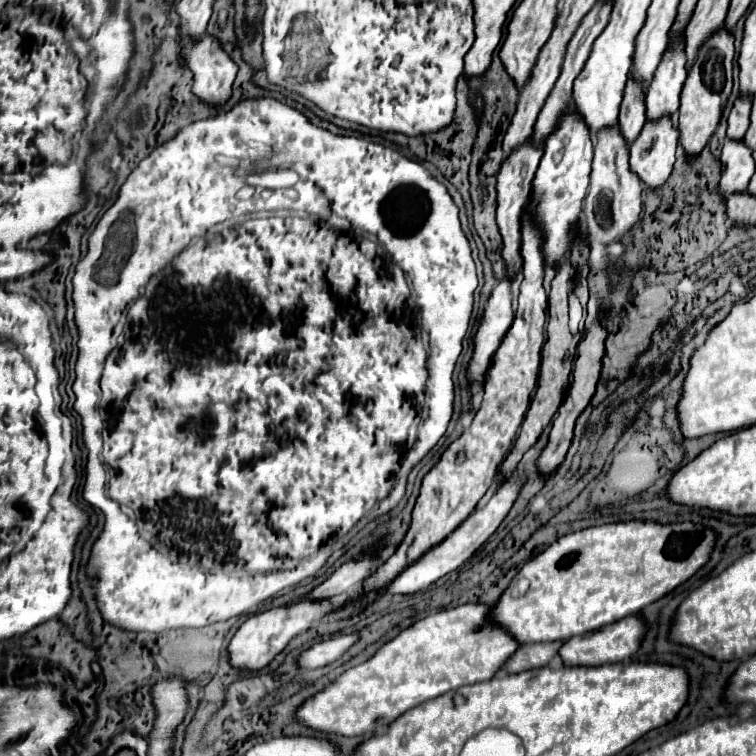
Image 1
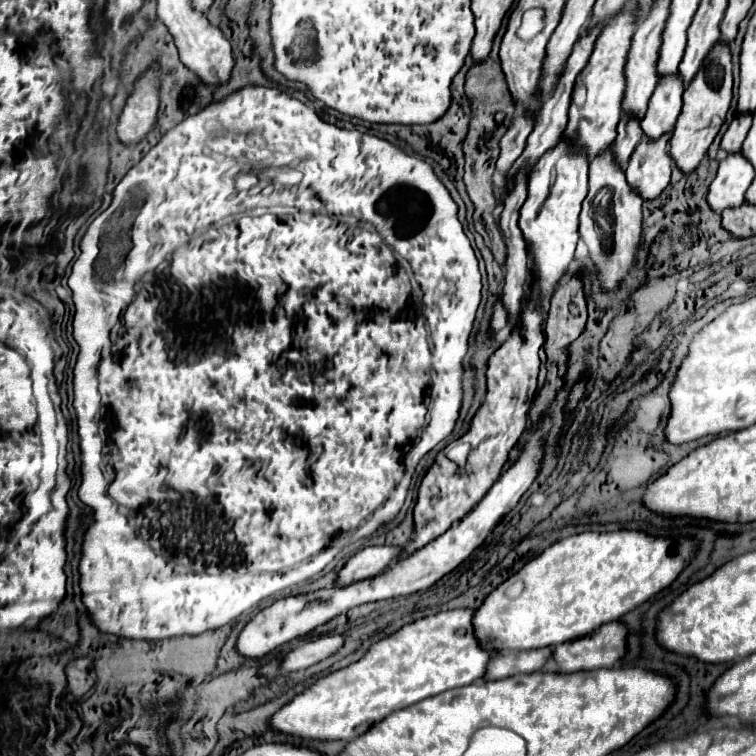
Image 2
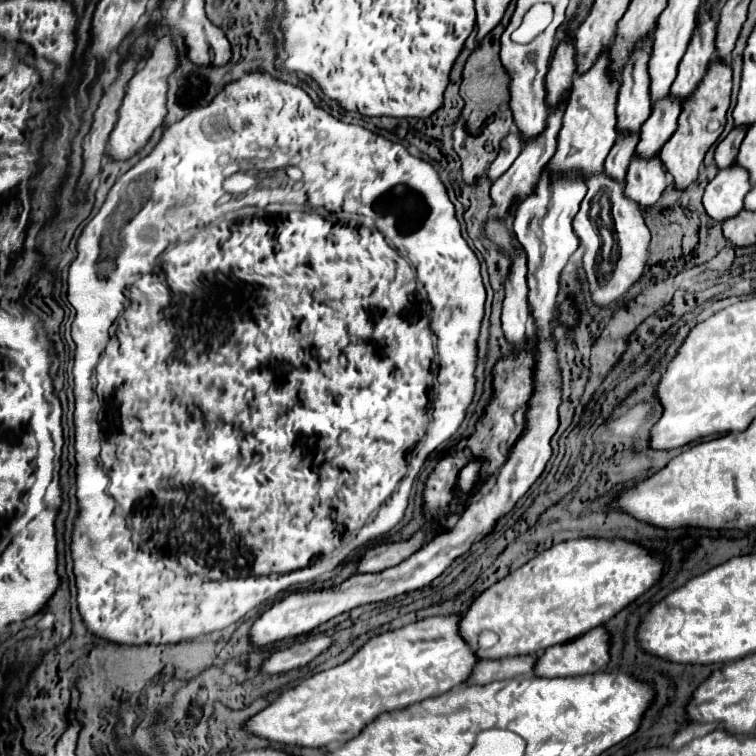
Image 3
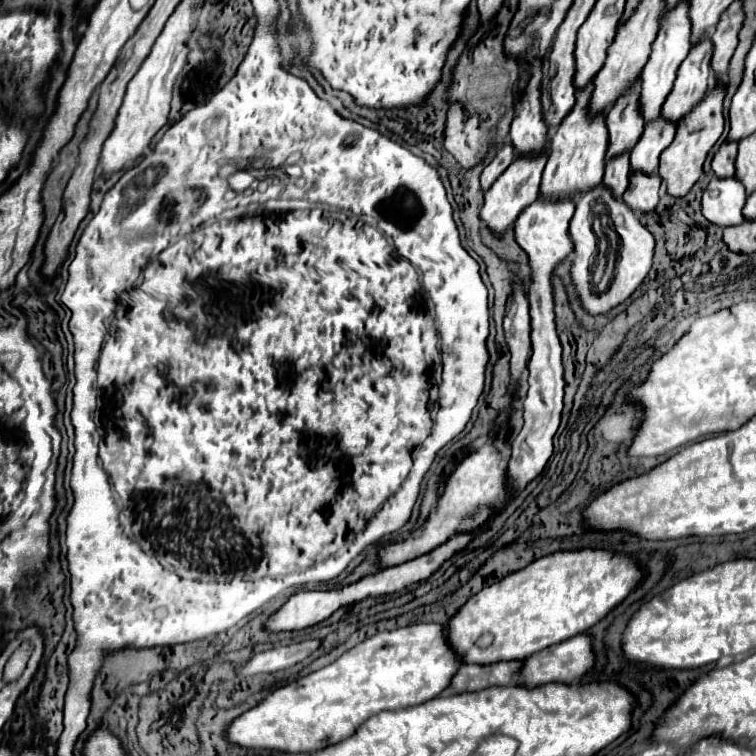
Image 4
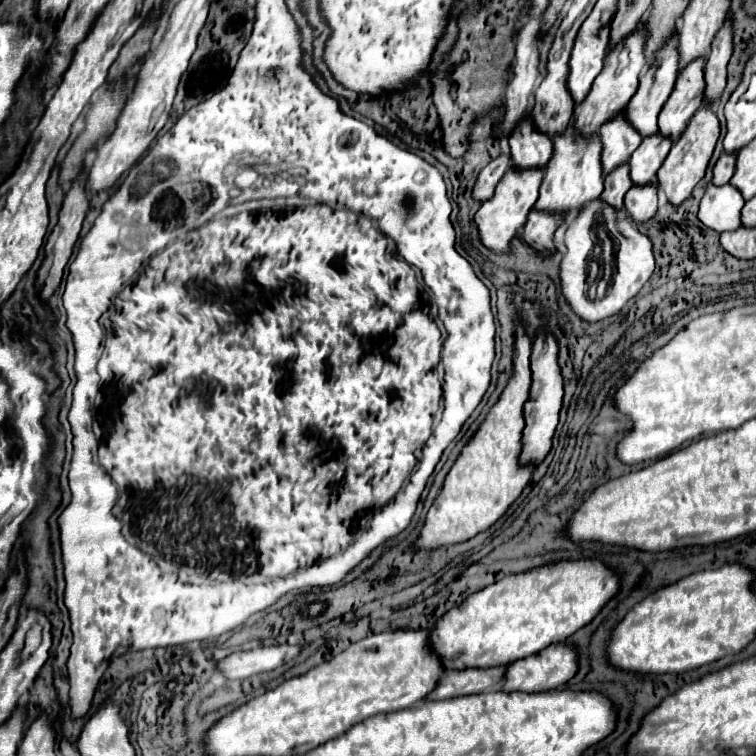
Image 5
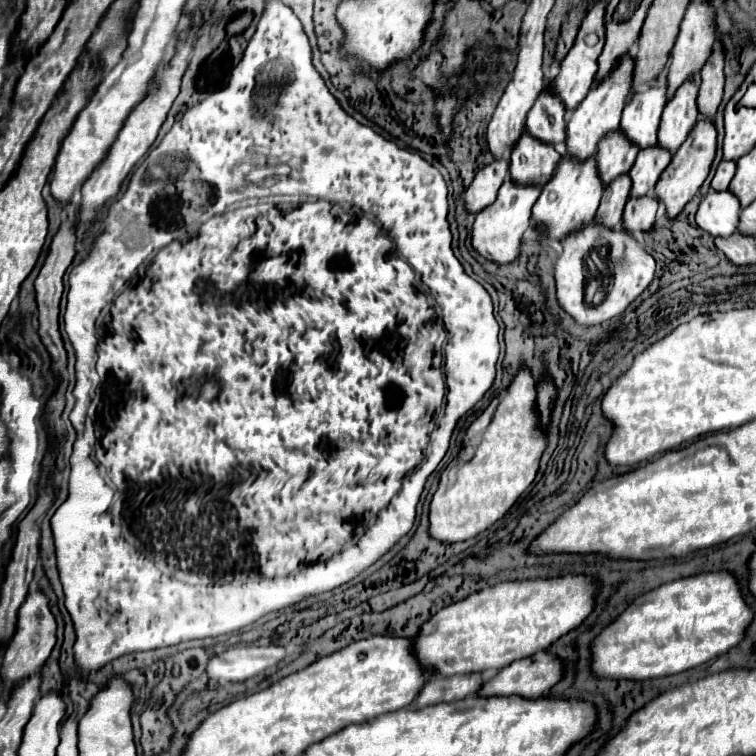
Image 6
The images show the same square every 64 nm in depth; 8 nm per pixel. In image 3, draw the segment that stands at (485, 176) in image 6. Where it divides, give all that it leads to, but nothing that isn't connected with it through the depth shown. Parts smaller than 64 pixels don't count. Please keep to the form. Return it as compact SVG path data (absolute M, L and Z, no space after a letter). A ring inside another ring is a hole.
M510 132L510 134L500 142L500 154L498 154L498 158L490 164L488 176L490 176L492 180L496 180L498 176L502 176L502 174L512 166L512 162L516 160L516 156L522 152L522 146L524 146L524 142L520 140L520 132Z

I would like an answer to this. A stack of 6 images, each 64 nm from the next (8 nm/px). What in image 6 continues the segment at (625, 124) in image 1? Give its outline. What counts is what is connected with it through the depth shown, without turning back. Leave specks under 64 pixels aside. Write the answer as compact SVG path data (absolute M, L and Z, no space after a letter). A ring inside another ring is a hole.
M618 176L616 180L612 180L612 184L608 184L608 188L604 188L602 200L600 200L600 208L598 208L598 220L604 226L618 226L622 220L622 212L624 212L624 204L630 196L630 176Z

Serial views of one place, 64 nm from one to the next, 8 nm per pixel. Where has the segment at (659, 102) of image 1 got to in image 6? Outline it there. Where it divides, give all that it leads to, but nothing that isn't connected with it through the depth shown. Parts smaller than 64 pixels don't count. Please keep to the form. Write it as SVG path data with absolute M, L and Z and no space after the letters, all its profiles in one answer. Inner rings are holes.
M656 144L656 148L642 148L634 160L634 166L630 168L630 178L632 178L632 192L630 196L644 196L650 194L660 178L660 172L668 166L670 162L670 152L664 152Z

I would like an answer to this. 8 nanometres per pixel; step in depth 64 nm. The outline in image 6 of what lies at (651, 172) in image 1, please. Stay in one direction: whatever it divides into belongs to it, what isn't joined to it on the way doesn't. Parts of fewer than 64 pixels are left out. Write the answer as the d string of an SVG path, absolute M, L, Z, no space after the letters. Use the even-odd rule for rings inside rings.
M632 196L628 198L628 204L624 208L624 220L622 226L636 234L636 232L646 232L652 228L654 224L654 216L658 210L658 200L652 196L642 196L640 200L632 200Z

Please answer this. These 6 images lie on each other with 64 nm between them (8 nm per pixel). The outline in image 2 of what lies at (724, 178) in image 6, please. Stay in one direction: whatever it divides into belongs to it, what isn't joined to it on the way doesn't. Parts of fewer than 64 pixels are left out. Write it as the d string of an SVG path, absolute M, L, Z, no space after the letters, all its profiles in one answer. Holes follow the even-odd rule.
M738 112L722 138L722 148L726 152L738 152L746 134L748 134L750 124L752 124L752 116L748 112Z

